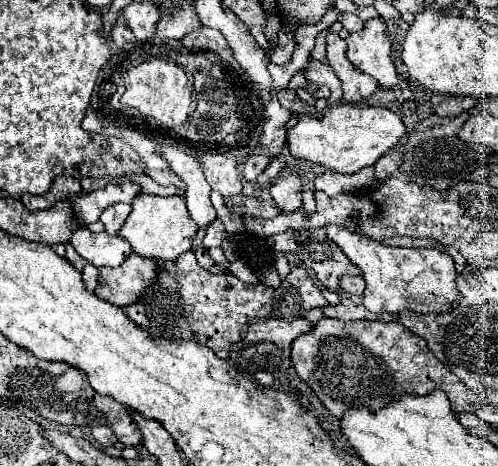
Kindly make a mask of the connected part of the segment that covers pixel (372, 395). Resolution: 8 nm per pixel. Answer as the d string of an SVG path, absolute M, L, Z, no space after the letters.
M324 317L314 325L314 329L294 339L292 365L298 377L310 385L316 397L336 419L342 419L346 411L356 407L382 409L402 395L426 395L432 389L444 391L458 413L476 409L474 397L470 399L472 405L466 405L466 393L472 393L472 389L468 389L442 361L432 355L420 335L408 331L398 321L342 323L338 319Z

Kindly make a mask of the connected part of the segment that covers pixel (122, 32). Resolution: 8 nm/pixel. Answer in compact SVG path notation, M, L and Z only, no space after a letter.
M118 23L118 25L112 29L110 37L112 37L112 41L114 41L116 47L122 47L122 45L128 43L128 41L136 41L136 39L134 39L134 33L132 33L130 27L126 27L124 23Z

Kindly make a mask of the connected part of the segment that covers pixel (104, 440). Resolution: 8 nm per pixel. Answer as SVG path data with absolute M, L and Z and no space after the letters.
M98 425L98 427L94 427L92 429L92 435L94 435L94 439L100 443L100 445L104 445L104 447L110 447L110 445L114 445L118 439L116 439L116 433L112 431L112 427L106 427L106 425Z

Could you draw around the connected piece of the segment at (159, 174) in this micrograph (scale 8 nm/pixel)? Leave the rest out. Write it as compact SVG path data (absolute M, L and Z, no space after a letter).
M148 169L148 173L150 173L150 177L152 177L156 183L160 183L160 185L164 185L164 187L174 185L174 187L178 187L180 191L186 191L186 183L184 183L176 173L172 173L172 171L152 171L152 169Z

